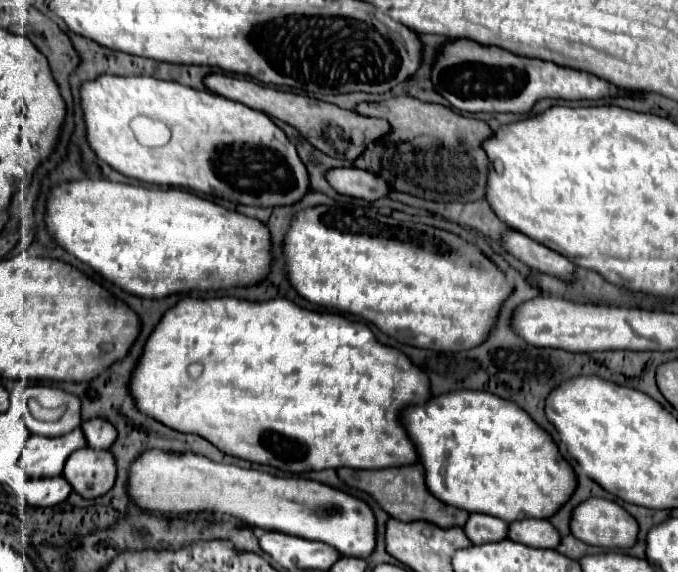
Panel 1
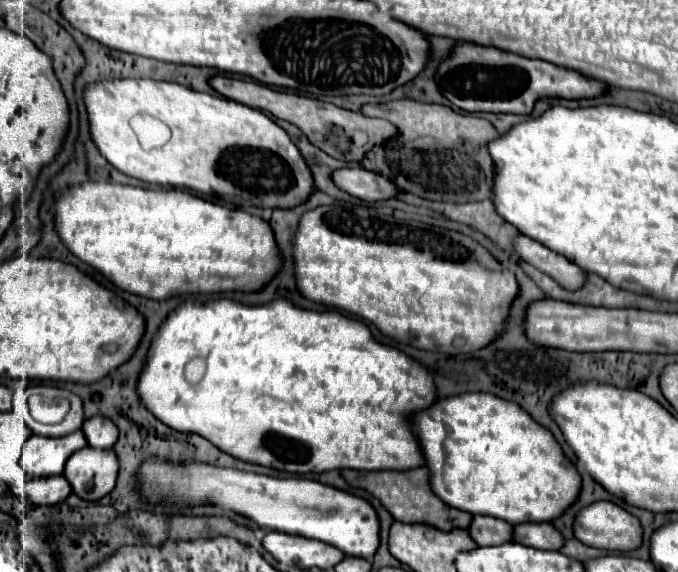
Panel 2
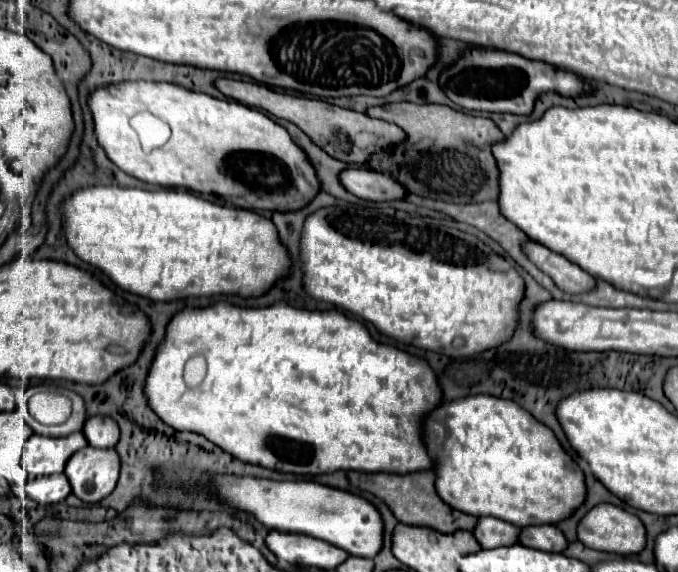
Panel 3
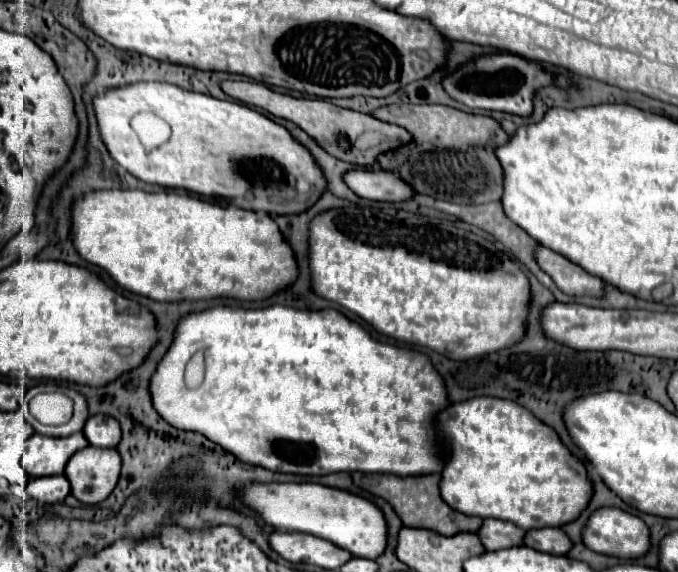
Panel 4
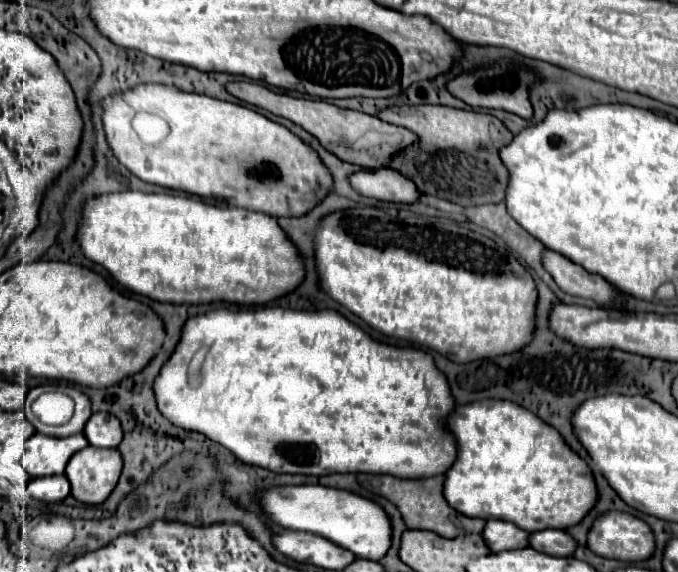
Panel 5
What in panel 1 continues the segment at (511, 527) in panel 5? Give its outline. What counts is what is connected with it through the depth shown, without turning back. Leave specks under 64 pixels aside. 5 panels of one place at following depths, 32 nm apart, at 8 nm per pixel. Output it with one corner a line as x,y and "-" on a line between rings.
470,514
464,532
474,544
488,544
508,538
508,522
488,514

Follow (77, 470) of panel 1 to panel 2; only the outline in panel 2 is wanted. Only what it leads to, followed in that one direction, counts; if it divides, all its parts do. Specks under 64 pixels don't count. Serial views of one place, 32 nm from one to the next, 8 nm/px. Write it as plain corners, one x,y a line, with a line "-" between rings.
86,446
68,458
68,464
64,468
64,476
72,484
72,492
76,496
80,496
82,500
90,500
90,502
100,500
108,492
112,492
112,488
116,484
116,476
118,476
116,452
114,450
96,450
92,446

